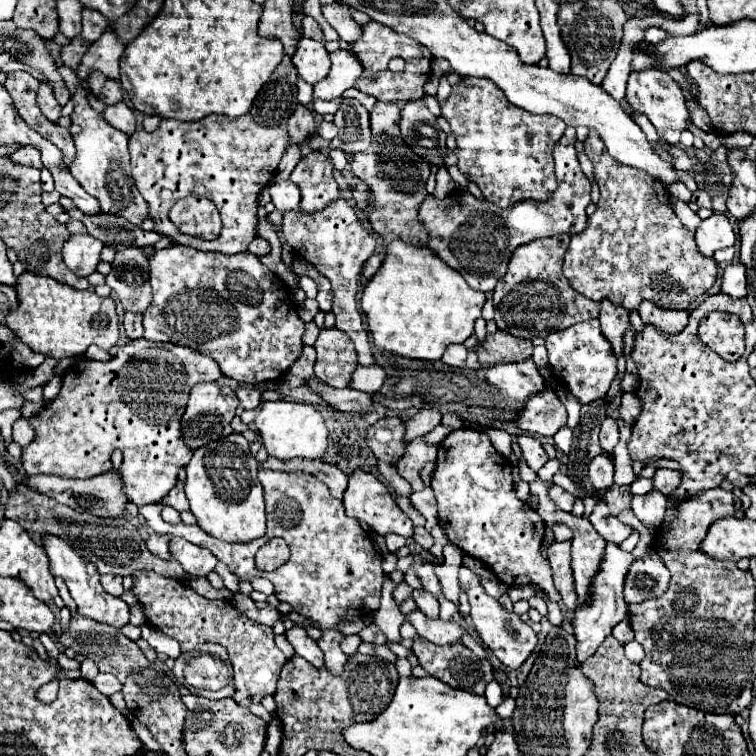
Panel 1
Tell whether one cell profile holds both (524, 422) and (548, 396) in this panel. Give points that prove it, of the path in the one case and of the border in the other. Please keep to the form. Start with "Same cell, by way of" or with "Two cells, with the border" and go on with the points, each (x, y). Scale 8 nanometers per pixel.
Same cell, by way of (532, 410), (548, 407)

